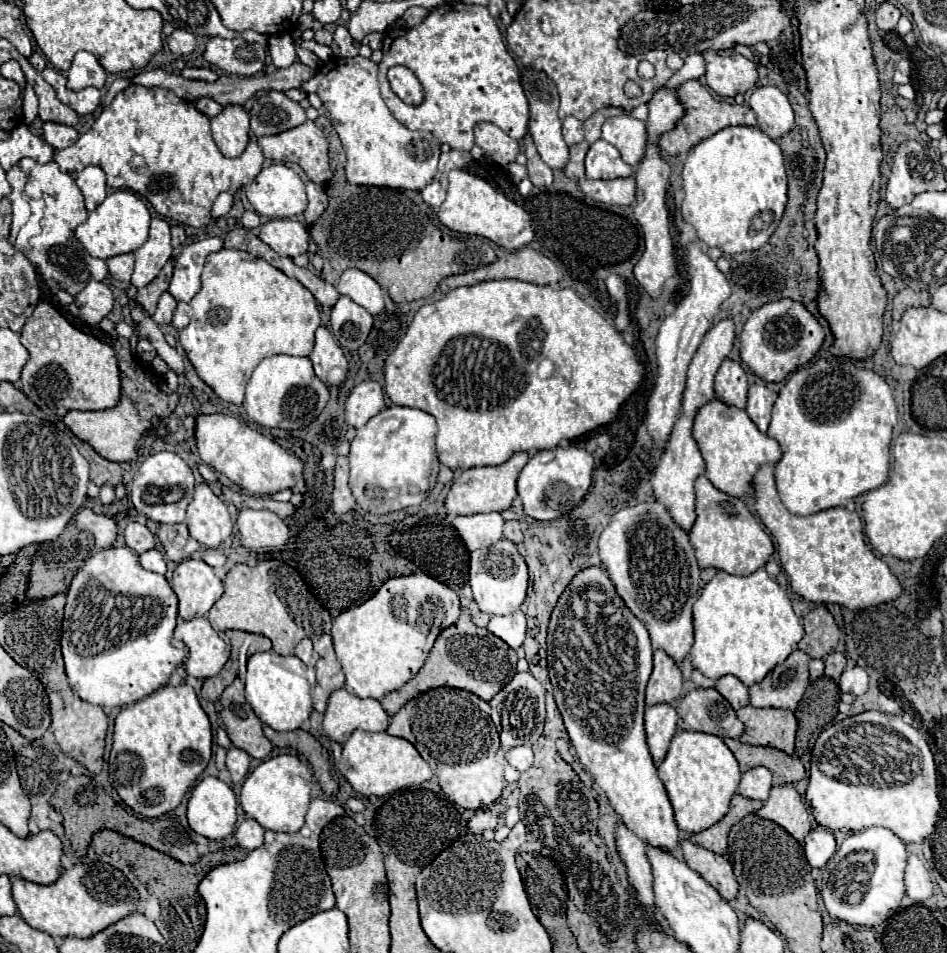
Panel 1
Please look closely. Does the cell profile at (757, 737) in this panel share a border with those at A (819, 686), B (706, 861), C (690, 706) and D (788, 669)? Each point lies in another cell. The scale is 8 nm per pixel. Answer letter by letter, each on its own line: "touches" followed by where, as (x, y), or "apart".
A: touches (796, 731)
B: apart
C: touches (742, 722)
D: touches (771, 707)

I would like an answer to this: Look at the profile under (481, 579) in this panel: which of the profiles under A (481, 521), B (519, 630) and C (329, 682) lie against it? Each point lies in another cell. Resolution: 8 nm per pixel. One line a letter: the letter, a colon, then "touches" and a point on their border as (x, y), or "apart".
A: touches (486, 546)
B: touches (505, 615)
C: apart

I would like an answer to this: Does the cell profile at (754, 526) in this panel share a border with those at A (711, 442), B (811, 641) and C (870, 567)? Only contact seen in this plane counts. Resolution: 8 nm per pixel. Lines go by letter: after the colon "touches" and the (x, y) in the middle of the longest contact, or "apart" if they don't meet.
A: touches (720, 489)
B: apart
C: touches (766, 530)

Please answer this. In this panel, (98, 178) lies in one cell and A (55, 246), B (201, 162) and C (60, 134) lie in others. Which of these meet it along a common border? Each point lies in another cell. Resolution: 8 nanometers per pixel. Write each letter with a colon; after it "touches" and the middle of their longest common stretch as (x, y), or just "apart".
A: touches (81, 194)
B: touches (101, 169)
C: apart

